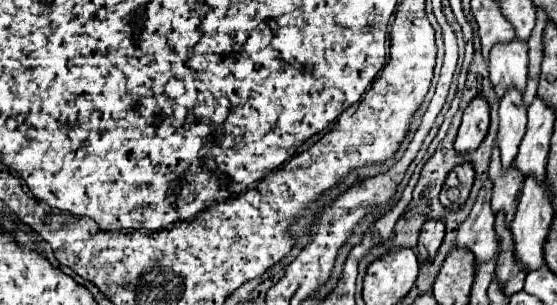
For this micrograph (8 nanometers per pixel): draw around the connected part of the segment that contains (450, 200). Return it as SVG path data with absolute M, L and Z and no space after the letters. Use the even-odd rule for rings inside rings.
M470 162L458 164L444 180L442 184L442 192L440 192L440 202L442 206L454 210L460 208L464 204L464 200L468 198L468 192L472 188L474 182L474 168Z

